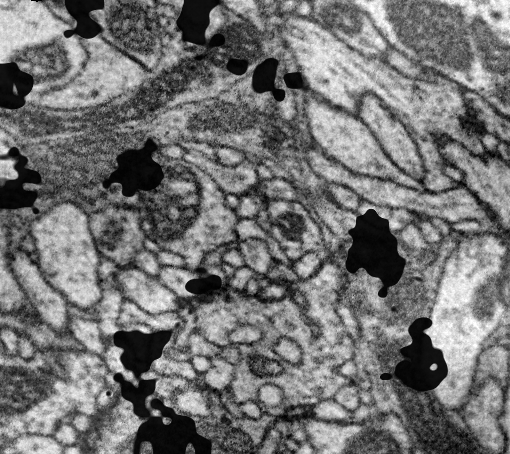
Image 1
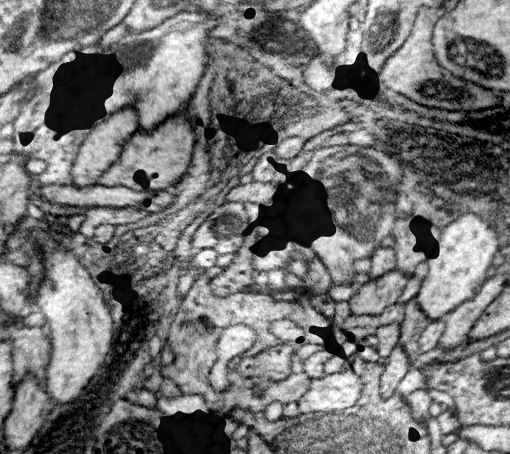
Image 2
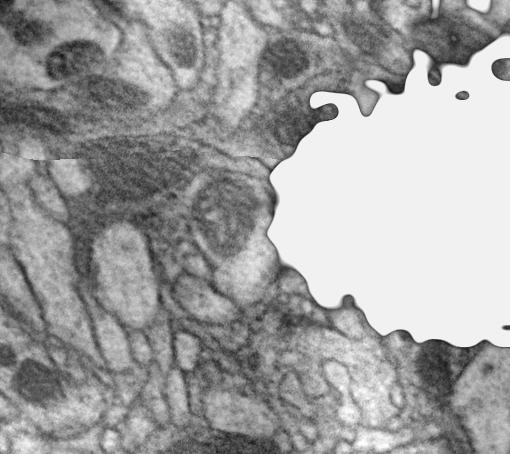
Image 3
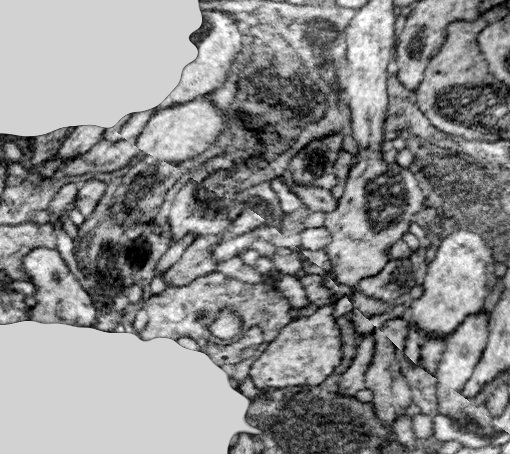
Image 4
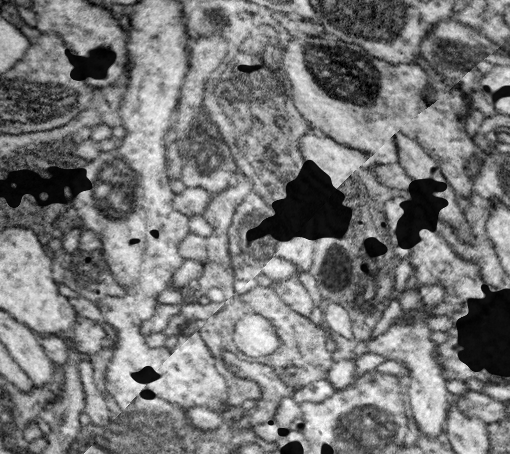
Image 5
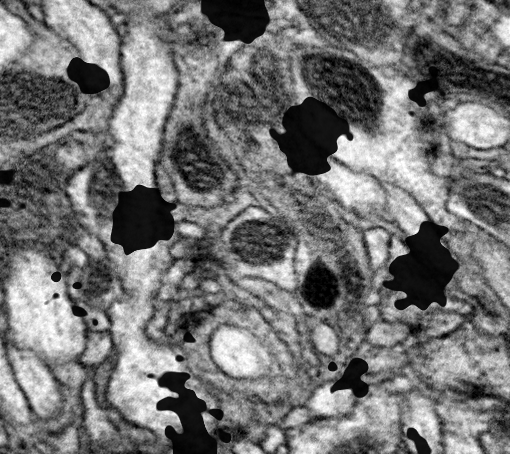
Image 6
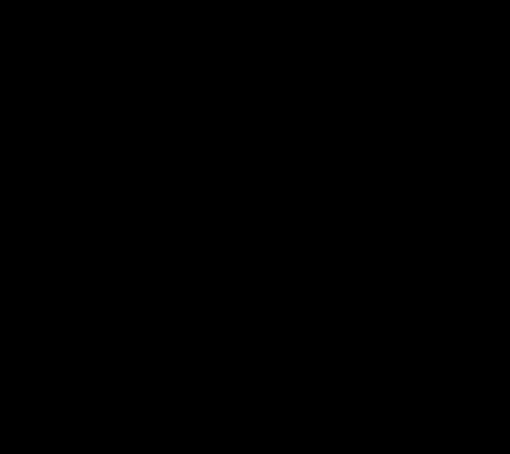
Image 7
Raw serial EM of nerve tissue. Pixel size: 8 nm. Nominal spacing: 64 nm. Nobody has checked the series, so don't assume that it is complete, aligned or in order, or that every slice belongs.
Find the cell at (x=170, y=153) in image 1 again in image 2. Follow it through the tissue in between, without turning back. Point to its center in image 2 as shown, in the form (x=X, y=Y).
(x=362, y=137)

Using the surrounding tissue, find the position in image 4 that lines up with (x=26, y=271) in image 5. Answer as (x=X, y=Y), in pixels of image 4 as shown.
(x=448, y=278)

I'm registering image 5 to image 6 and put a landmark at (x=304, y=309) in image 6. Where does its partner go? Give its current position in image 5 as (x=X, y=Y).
(x=321, y=292)

